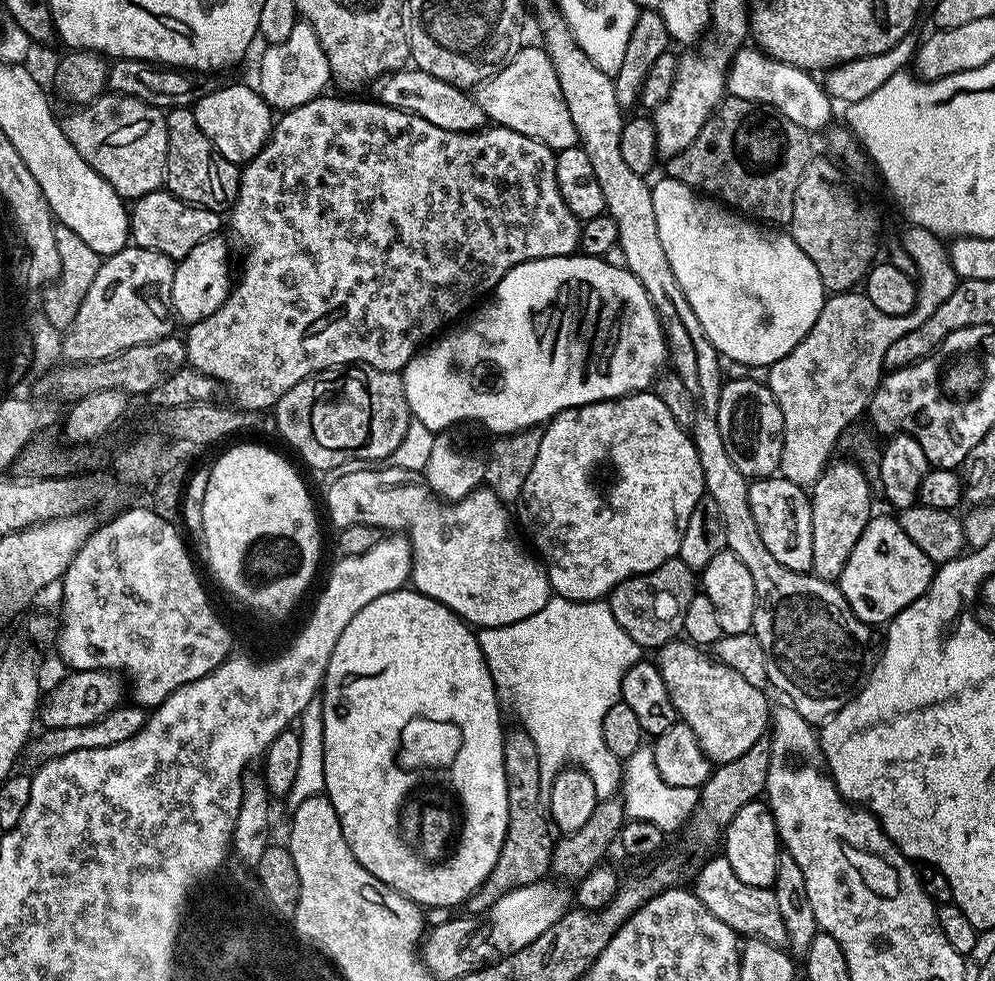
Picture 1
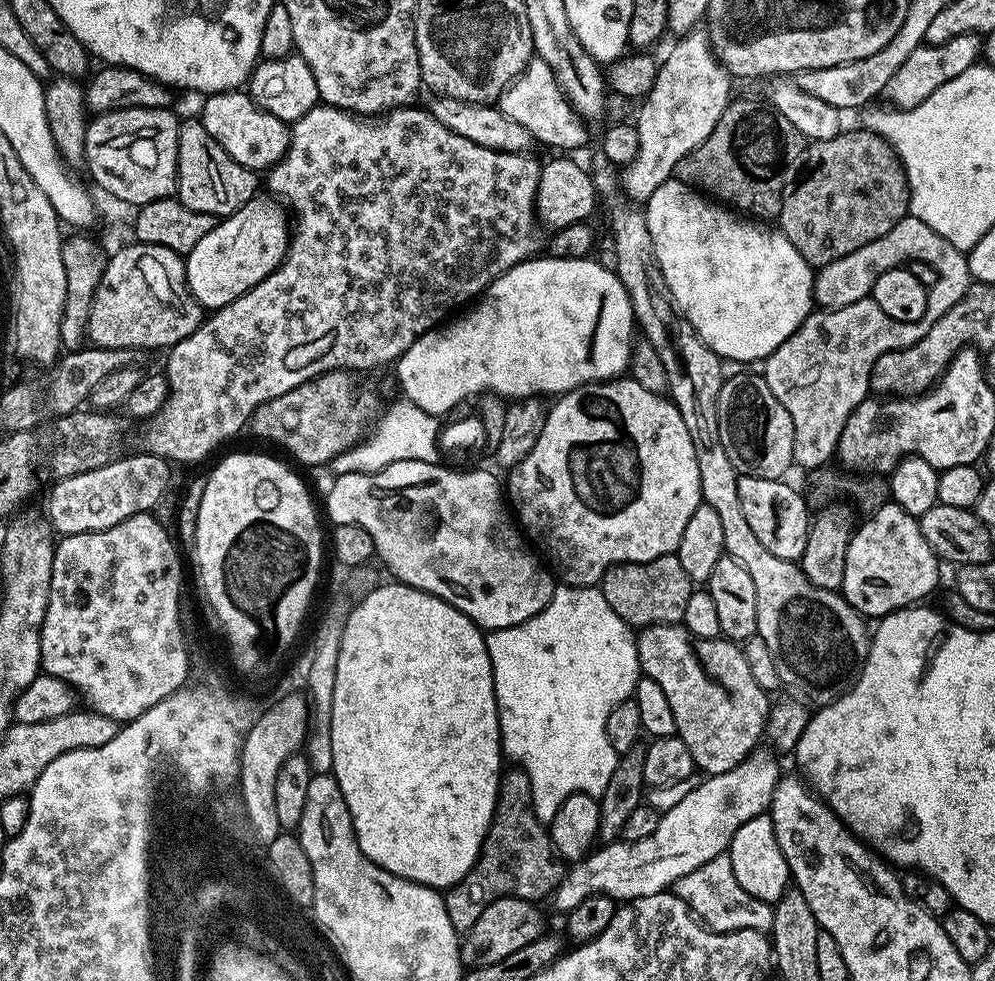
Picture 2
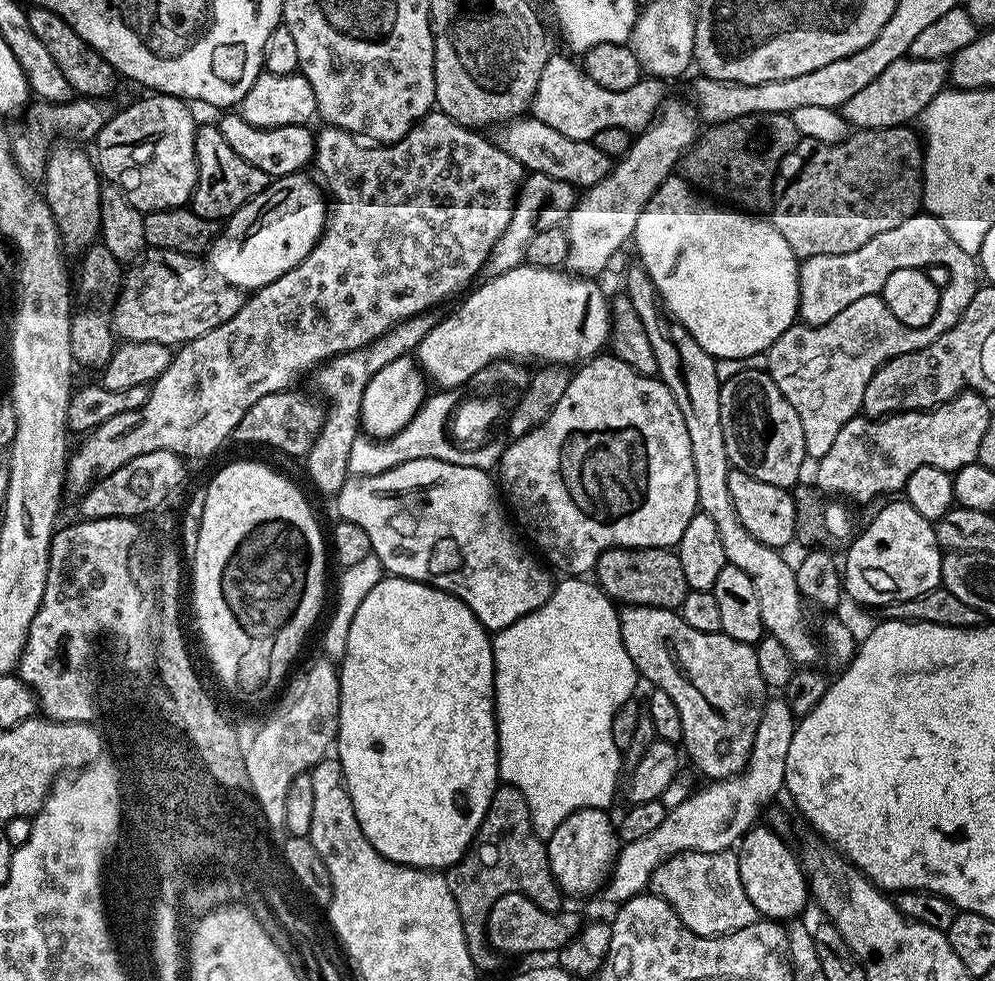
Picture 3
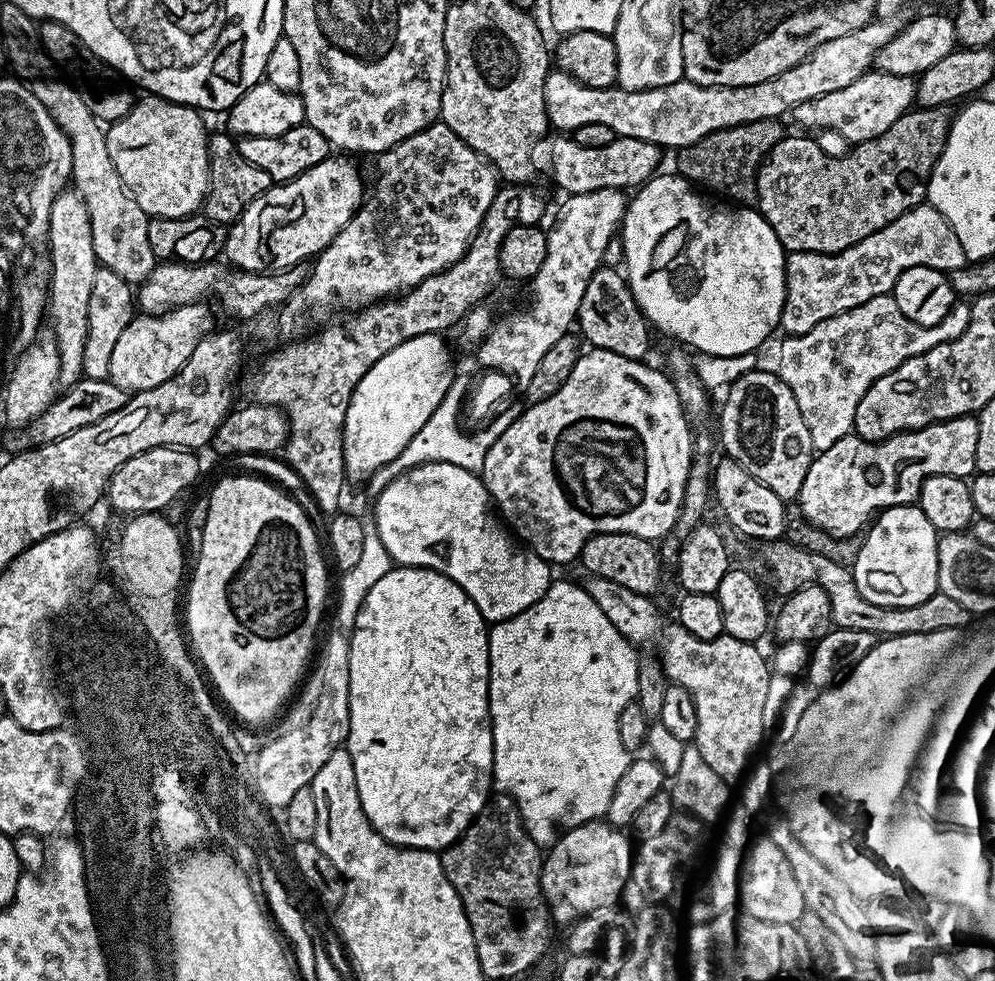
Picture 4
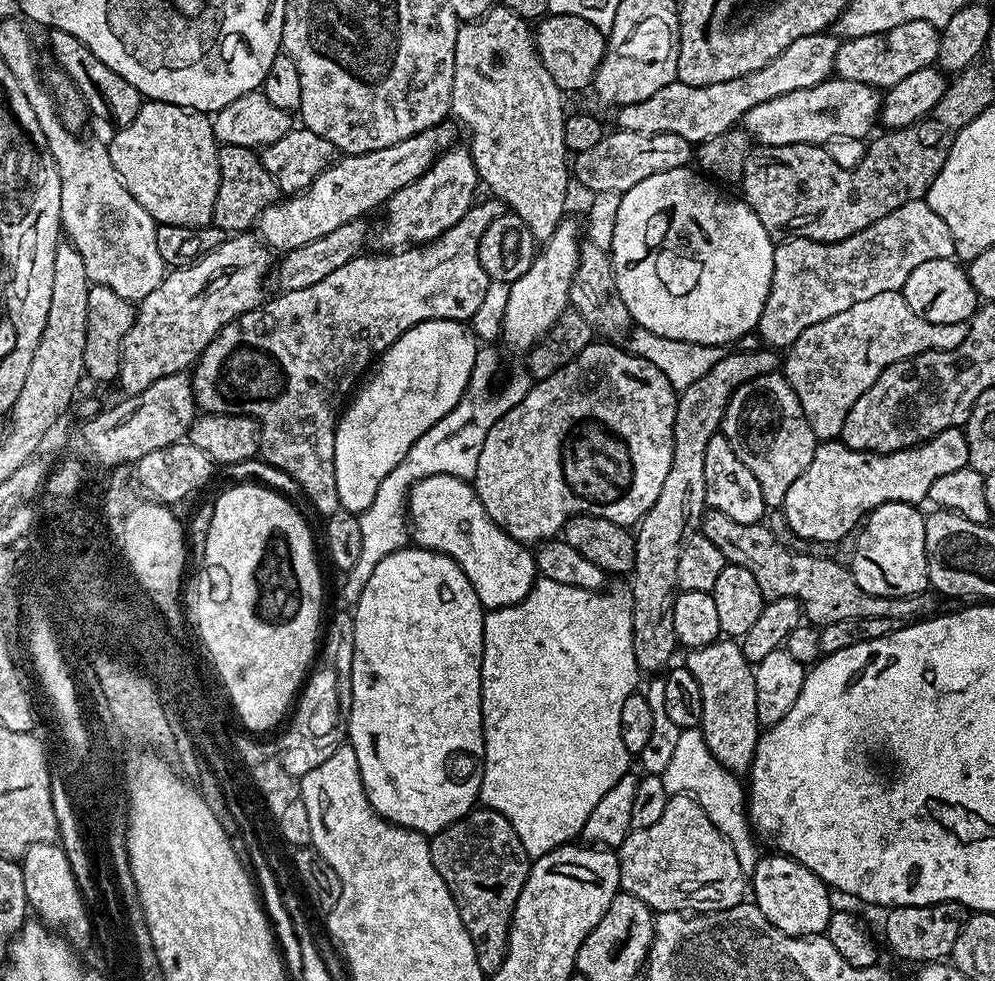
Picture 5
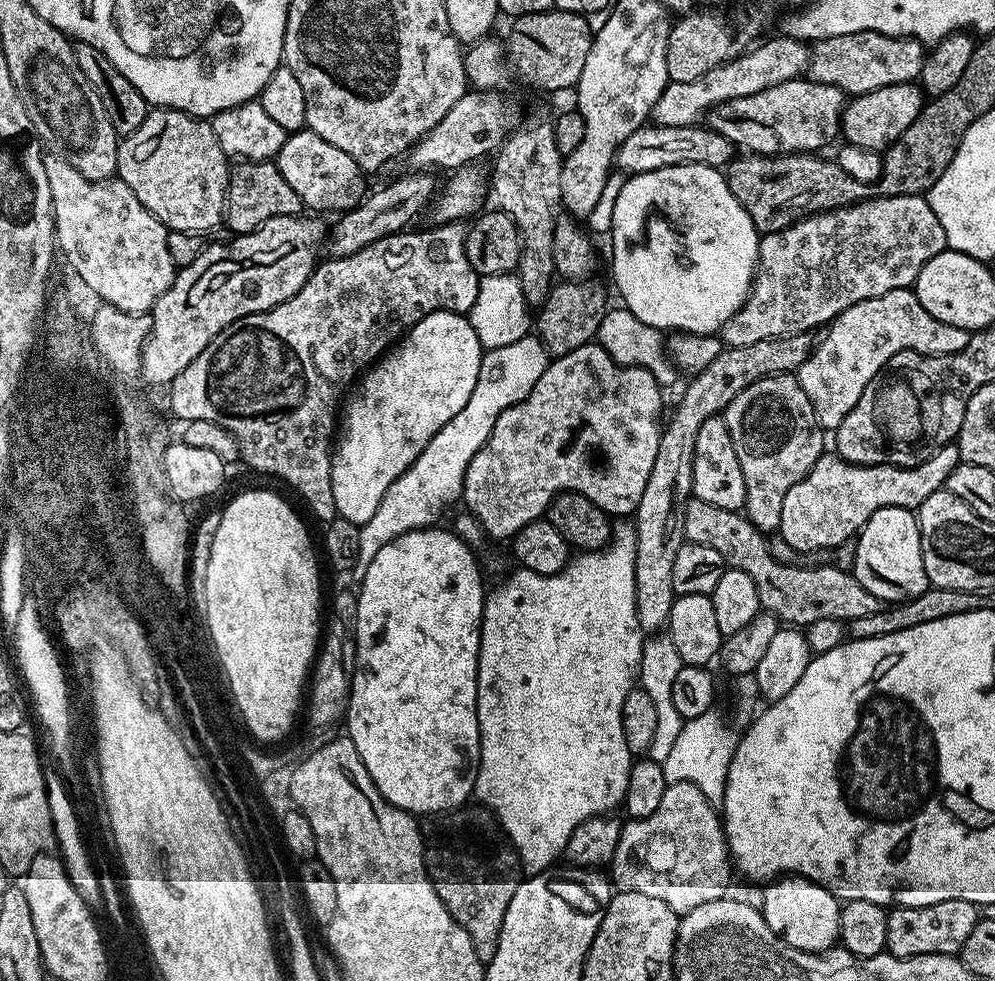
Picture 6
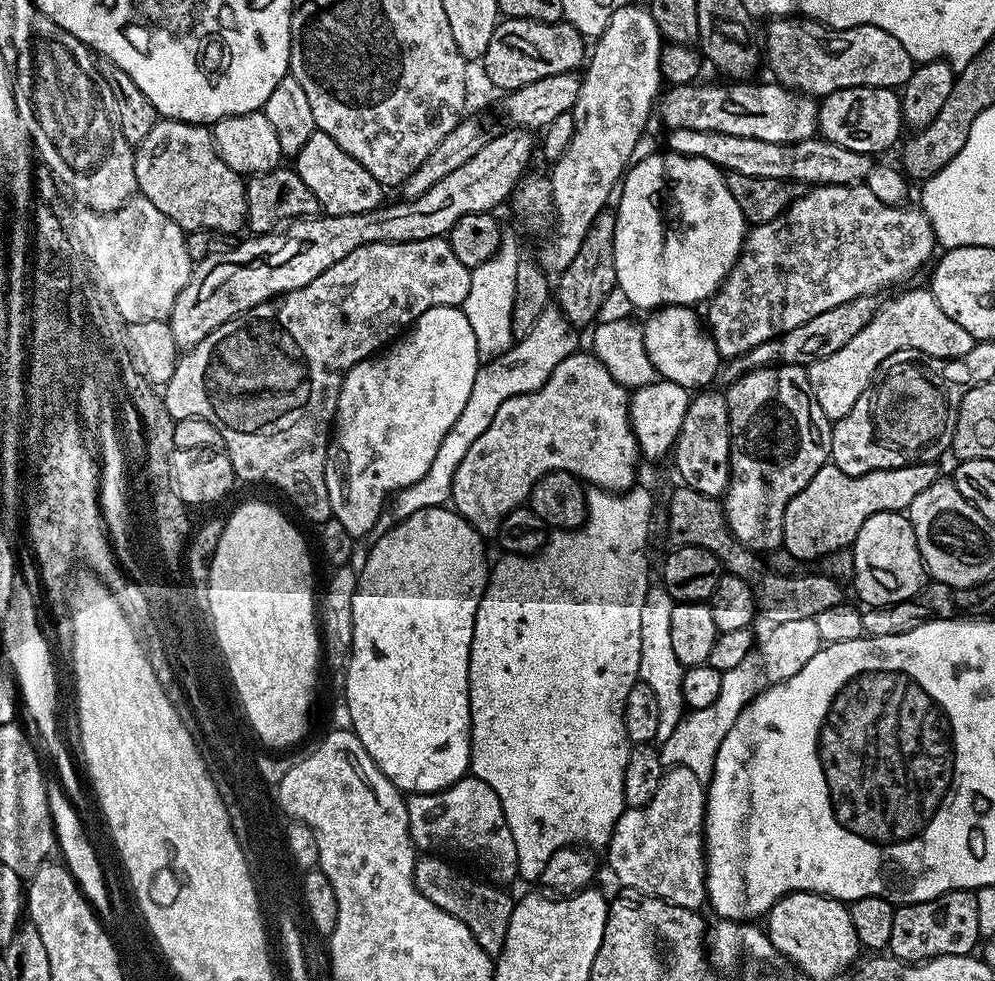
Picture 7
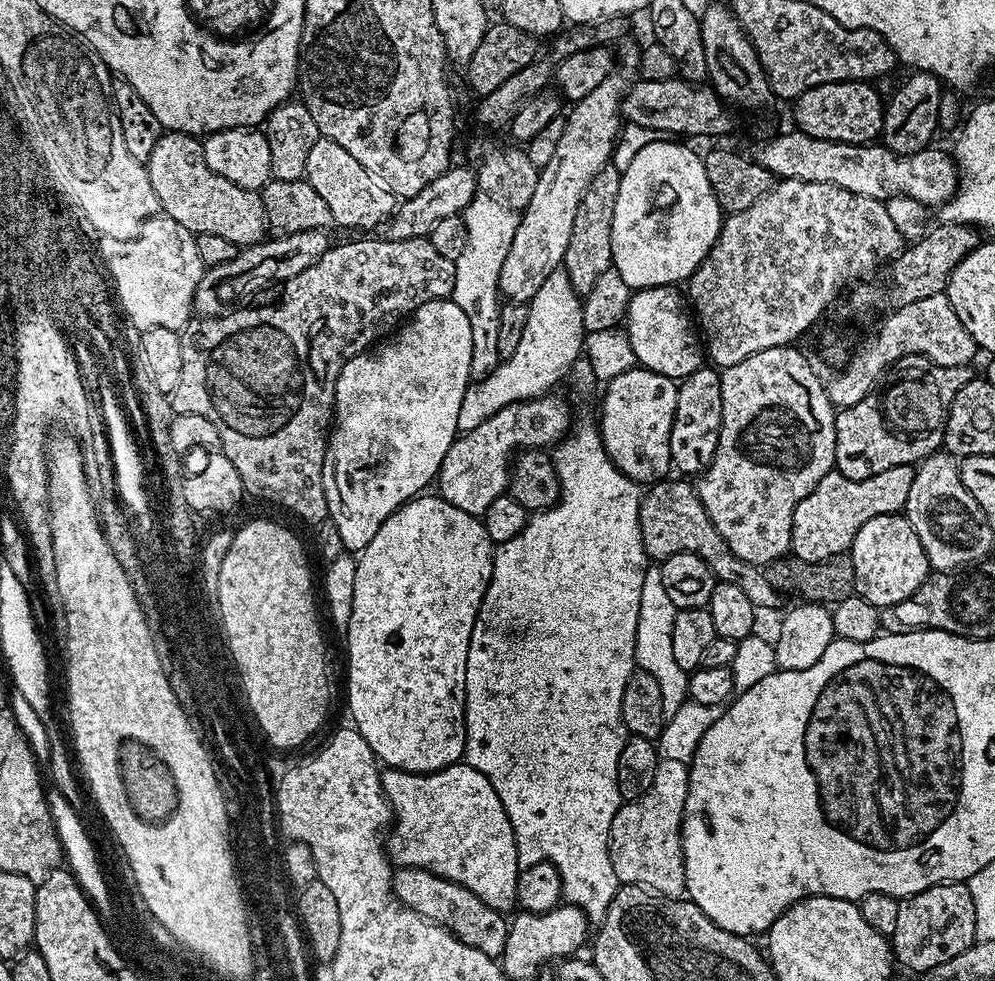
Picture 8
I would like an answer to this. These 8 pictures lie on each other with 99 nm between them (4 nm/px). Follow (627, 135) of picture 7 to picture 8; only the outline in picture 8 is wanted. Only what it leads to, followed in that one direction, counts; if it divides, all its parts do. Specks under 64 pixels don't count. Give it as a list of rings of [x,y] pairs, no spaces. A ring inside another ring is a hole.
[[[613,74],[602,82],[586,98],[571,105],[572,113],[564,120],[562,139],[558,142],[550,162],[540,169],[538,186],[534,186],[534,198],[522,210],[516,221],[514,242],[504,253],[505,262],[499,272],[501,297],[513,303],[531,303],[534,294],[550,274],[564,262],[570,246],[570,234],[574,230],[574,218],[590,182],[603,168],[609,167],[616,139],[622,125],[622,101],[626,95],[626,83],[620,74]]]

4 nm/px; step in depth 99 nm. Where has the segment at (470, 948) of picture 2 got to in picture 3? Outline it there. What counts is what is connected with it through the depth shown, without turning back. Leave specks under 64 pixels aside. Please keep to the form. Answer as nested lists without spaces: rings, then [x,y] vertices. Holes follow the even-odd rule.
[[[511,892],[502,894],[502,898],[498,898],[498,902],[494,902],[490,910],[488,945],[505,957],[528,956],[531,952],[555,954],[562,946],[566,946],[566,942],[570,942],[577,936],[581,927],[582,920],[579,920],[574,913],[567,910],[547,912],[539,908],[530,897]]]

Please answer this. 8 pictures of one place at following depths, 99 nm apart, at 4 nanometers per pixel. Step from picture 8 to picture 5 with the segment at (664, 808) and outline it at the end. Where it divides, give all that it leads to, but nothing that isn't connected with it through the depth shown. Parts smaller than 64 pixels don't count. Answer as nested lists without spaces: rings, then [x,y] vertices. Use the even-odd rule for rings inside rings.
[[[669,795],[666,810],[654,826],[646,826],[629,832],[628,837],[620,843],[620,886],[634,898],[657,913],[682,912],[725,912],[741,903],[746,896],[746,876],[739,869],[731,843],[727,841],[714,822],[707,817],[705,810],[689,795]]]

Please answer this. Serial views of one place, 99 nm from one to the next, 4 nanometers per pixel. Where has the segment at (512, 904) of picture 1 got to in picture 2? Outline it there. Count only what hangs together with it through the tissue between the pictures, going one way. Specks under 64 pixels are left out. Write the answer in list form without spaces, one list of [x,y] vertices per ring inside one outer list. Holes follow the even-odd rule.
[[[754,750],[734,770],[726,770],[726,774],[708,776],[701,784],[693,783],[690,794],[678,806],[663,809],[654,834],[637,840],[617,838],[601,843],[583,860],[575,861],[554,893],[560,914],[567,914],[582,898],[599,892],[617,902],[658,894],[671,889],[690,870],[698,870],[698,866],[710,862],[710,858],[725,855],[738,826],[771,809],[774,786],[780,781],[782,769],[775,751],[760,751]]]

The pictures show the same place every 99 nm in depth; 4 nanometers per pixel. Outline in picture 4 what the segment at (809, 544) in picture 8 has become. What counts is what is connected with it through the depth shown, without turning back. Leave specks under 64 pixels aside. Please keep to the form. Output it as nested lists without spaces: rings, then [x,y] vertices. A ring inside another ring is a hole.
[[[972,414],[928,424],[925,428],[913,428],[911,432],[899,432],[885,440],[863,440],[858,435],[849,434],[846,438],[838,438],[830,450],[813,455],[810,470],[806,470],[806,478],[802,481],[798,511],[815,527],[832,536],[863,533],[874,514],[881,510],[899,504],[916,504],[920,498],[920,487],[926,478],[934,474],[971,477],[976,472],[977,454],[978,422]]]

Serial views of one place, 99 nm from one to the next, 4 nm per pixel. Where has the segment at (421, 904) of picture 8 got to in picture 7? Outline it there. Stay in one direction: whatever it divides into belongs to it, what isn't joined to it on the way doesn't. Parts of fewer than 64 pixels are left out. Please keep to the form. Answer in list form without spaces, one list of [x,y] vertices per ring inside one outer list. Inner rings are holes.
[[[424,854],[417,859],[414,866],[414,886],[434,906],[446,910],[454,918],[458,918],[471,930],[478,946],[486,950],[486,954],[493,958],[499,956],[506,942],[506,930],[510,926],[510,914],[512,913],[513,897],[508,897],[503,892],[503,887],[495,883],[483,884],[456,868],[451,868],[441,857],[436,854]]]

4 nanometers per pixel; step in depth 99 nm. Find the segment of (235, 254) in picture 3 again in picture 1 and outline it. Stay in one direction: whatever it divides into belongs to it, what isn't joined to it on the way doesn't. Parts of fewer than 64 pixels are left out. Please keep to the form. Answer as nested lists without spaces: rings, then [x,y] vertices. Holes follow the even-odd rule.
[[[217,234],[198,242],[190,254],[186,254],[176,264],[174,278],[170,286],[169,305],[175,319],[184,323],[184,326],[196,324],[202,318],[210,318],[222,302],[226,302],[228,293],[231,292],[234,283],[234,268],[228,261],[228,244],[223,240],[223,235]]]

